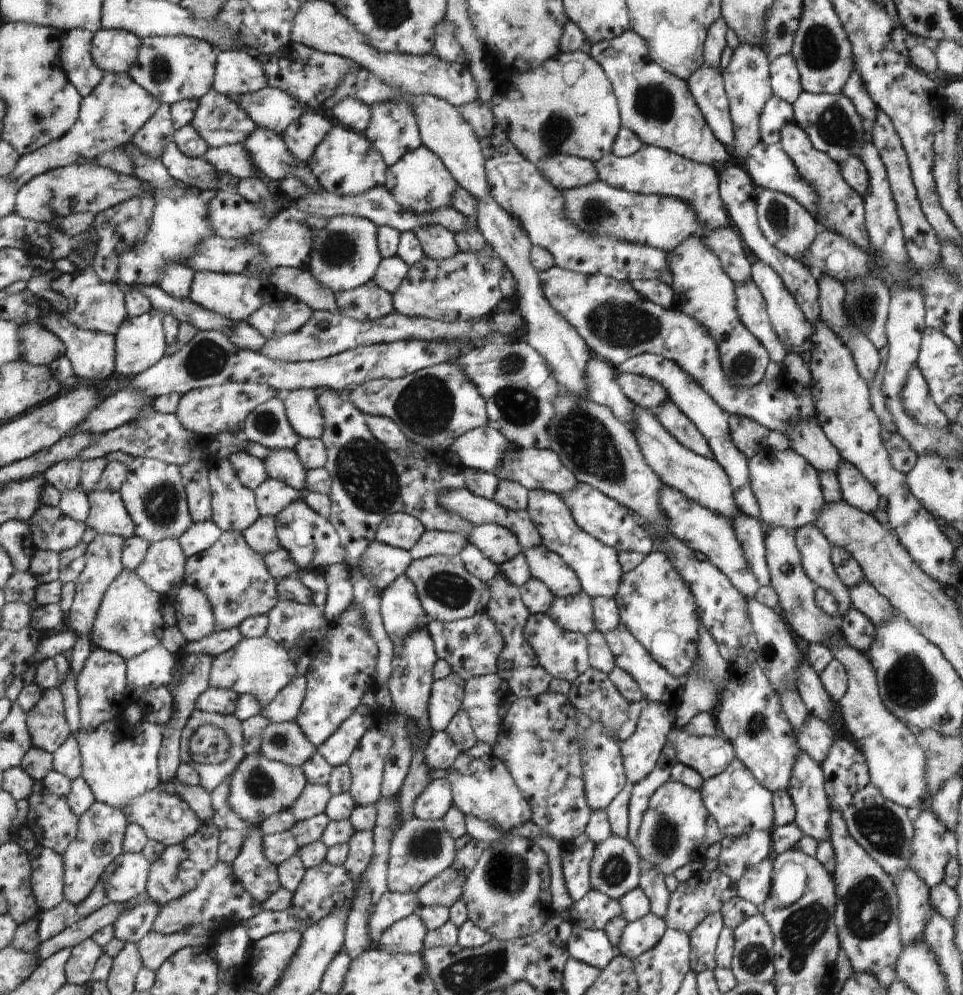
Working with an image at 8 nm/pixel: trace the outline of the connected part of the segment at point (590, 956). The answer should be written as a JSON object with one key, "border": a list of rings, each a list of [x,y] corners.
{"border":[[[575,926],[569,942],[569,954],[574,960],[602,971],[618,955],[618,951],[610,944],[603,929],[584,930]]]}

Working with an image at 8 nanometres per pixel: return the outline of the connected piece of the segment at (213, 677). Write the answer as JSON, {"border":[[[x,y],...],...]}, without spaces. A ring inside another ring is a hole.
{"border":[[[266,636],[261,638],[242,638],[233,648],[213,658],[209,673],[209,687],[236,691],[239,696],[252,694],[260,702],[260,706],[263,709],[272,704],[277,695],[297,676],[296,661],[280,644],[276,644],[276,642],[273,642],[272,639]]]}

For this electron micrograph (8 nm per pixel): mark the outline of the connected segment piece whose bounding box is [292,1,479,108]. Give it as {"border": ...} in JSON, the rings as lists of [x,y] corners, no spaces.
{"border":[[[309,1],[302,4],[300,13],[293,22],[292,45],[299,43],[326,54],[334,54],[350,59],[359,66],[366,67],[378,78],[394,86],[396,90],[408,94],[430,94],[452,103],[454,107],[463,106],[479,98],[477,85],[467,66],[444,62],[433,54],[408,56],[408,54],[386,53],[375,50],[372,44],[356,30],[352,22],[334,6],[326,1]]]}

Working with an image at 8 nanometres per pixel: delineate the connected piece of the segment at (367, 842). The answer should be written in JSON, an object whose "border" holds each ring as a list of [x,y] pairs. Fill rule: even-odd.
{"border":[[[373,830],[355,831],[348,844],[347,860],[343,866],[349,871],[353,878],[353,883],[356,884],[358,878],[363,876],[366,868],[370,865],[372,854],[374,854]]]}

